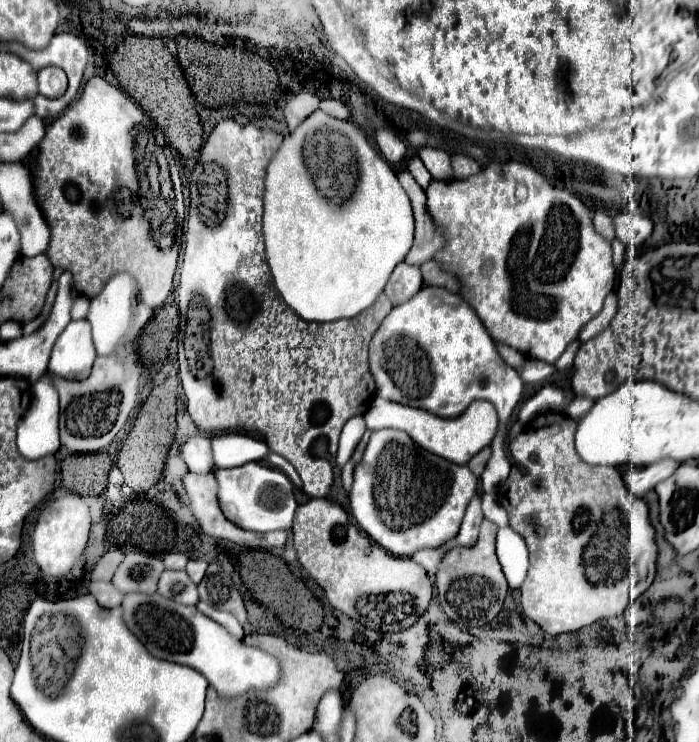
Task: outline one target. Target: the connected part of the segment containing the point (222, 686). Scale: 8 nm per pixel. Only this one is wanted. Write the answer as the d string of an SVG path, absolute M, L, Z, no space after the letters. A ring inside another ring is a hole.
M129 593L125 595L121 607L127 627L151 655L199 671L223 699L241 697L249 689L271 689L281 677L281 665L277 657L265 653L259 647L249 647L241 639L235 639L229 631L203 615L197 607L177 605L177 601L169 601L167 597L161 597L157 593Z

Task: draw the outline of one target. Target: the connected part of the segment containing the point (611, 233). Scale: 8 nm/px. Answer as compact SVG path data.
M599 211L599 213L595 213L593 223L595 223L597 233L601 233L607 241L613 241L615 239L615 227L613 227L613 221L611 221L609 215L605 215L605 213Z

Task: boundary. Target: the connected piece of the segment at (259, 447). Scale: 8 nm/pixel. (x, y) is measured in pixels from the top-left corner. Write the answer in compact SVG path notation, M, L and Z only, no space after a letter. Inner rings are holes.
M241 433L217 435L211 439L211 445L213 445L213 459L221 469L241 467L251 461L263 461L265 455L269 453L269 447L263 441Z

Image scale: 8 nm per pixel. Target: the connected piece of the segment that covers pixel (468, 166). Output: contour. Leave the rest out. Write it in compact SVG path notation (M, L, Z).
M453 155L451 161L453 161L455 179L467 179L467 177L471 177L471 175L481 173L481 165L479 165L475 159L467 157L467 155Z

